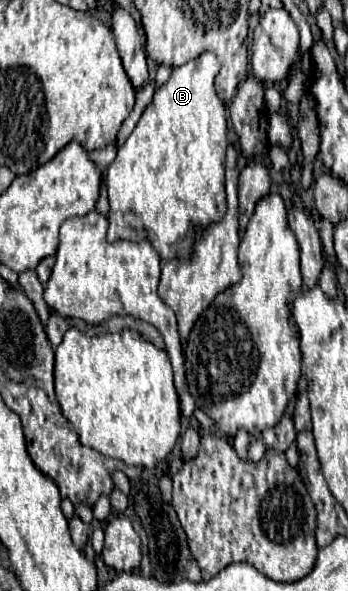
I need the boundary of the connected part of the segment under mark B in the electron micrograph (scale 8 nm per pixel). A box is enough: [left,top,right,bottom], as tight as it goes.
[107,52,227,260]

